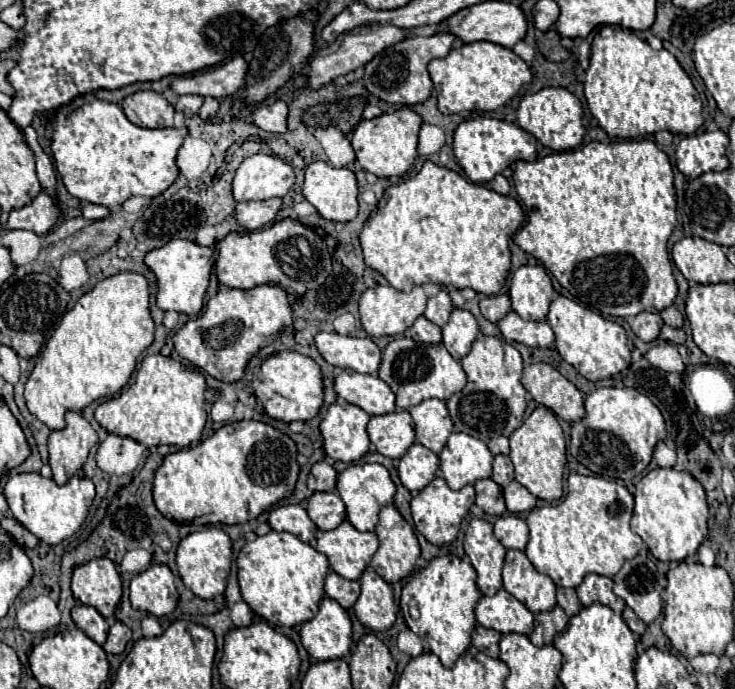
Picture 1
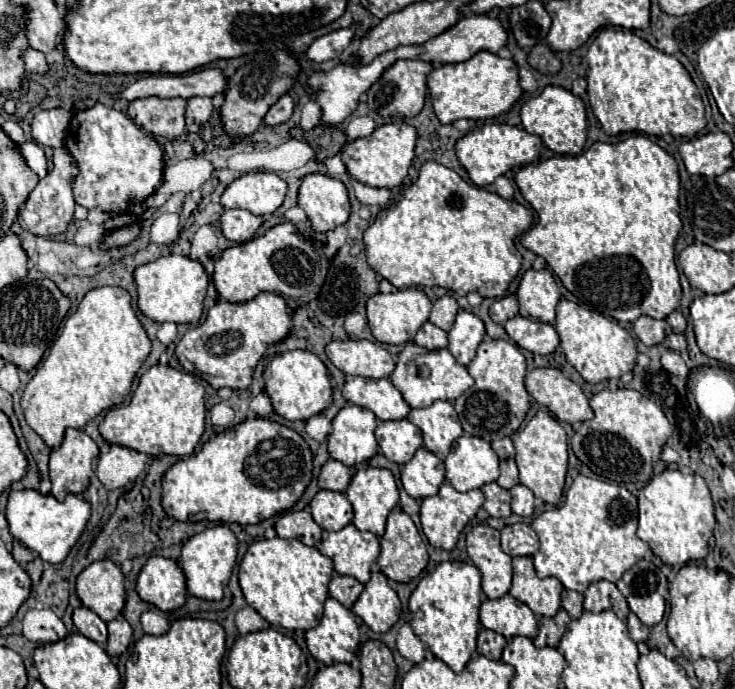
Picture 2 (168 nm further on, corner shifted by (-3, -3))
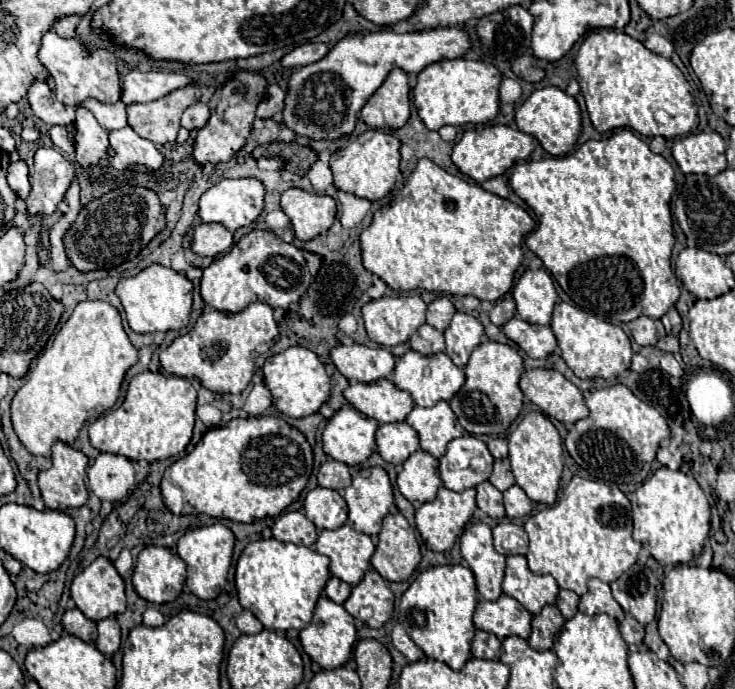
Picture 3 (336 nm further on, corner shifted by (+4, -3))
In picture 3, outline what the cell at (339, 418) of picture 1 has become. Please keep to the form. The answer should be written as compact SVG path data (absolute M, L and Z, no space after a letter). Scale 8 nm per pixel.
M343 406L323 430L323 450L349 466L365 462L375 450L377 422L363 412Z

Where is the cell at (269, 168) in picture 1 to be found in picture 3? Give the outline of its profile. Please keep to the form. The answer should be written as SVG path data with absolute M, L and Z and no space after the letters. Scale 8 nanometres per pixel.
M255 178L221 180L199 198L199 218L201 218L201 222L207 222L207 224L215 222L215 224L221 224L227 230L235 232L235 230L255 222L255 218L263 210L263 198L265 198L265 188Z

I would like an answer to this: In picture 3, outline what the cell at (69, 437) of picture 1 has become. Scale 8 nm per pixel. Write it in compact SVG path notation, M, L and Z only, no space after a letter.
M63 442L53 446L51 468L39 472L39 490L49 510L79 508L87 502L87 456Z

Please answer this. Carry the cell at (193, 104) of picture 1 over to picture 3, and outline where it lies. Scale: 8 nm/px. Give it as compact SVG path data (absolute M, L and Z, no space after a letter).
M197 102L193 106L189 106L183 116L181 116L181 126L187 130L199 130L207 124L209 120L209 108L203 102Z

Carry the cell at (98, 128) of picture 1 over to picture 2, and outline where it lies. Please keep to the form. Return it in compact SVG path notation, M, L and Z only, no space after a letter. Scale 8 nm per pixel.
M98 102L92 108L78 110L70 120L70 128L66 134L66 148L78 168L78 174L72 178L74 200L88 210L98 206L104 212L122 212L132 202L144 202L148 196L156 194L164 184L162 146L150 134L146 134L140 126L136 126L126 114L122 114L120 110L114 110L112 106Z

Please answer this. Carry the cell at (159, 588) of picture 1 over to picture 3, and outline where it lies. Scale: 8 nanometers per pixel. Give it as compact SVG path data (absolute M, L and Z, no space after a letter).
M163 546L143 548L133 570L135 592L153 604L175 600L183 590L185 578L185 562Z

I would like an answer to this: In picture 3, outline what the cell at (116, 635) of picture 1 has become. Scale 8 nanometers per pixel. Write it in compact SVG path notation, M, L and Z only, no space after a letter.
M105 618L97 626L99 626L99 638L95 640L95 644L97 644L99 652L103 652L103 654L117 652L119 644L121 644L121 630L119 630L117 620Z

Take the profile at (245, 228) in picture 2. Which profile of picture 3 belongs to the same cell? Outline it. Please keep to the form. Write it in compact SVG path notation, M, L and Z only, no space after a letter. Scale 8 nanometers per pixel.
M199 224L193 228L191 250L197 256L219 256L233 244L233 232L227 232L221 224Z

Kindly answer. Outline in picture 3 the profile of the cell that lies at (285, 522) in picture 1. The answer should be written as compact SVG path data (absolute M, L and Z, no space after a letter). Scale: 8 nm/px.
M285 512L273 524L273 538L279 542L293 542L311 546L317 540L317 528L301 512Z

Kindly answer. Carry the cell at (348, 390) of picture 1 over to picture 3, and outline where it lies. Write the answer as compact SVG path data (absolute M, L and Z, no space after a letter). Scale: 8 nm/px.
M377 380L373 384L353 382L343 394L353 408L375 418L379 424L403 422L415 406L411 394L395 388L391 380Z

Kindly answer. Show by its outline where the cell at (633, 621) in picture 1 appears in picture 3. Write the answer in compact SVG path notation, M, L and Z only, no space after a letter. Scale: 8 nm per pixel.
M631 614L625 616L625 620L619 624L619 630L621 630L621 634L623 634L623 640L625 640L629 646L631 646L631 644L639 646L639 644L643 642L645 630L643 630L643 626L641 626Z

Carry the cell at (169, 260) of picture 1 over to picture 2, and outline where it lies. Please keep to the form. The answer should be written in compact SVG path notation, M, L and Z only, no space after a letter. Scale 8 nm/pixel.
M168 254L154 262L146 262L134 272L138 284L138 308L154 322L198 324L208 288L208 274L198 260L182 254Z

